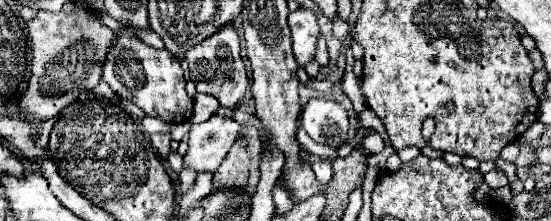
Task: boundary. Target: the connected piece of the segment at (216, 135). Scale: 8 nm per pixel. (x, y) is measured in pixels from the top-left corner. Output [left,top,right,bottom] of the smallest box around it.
[183,114,241,174]

